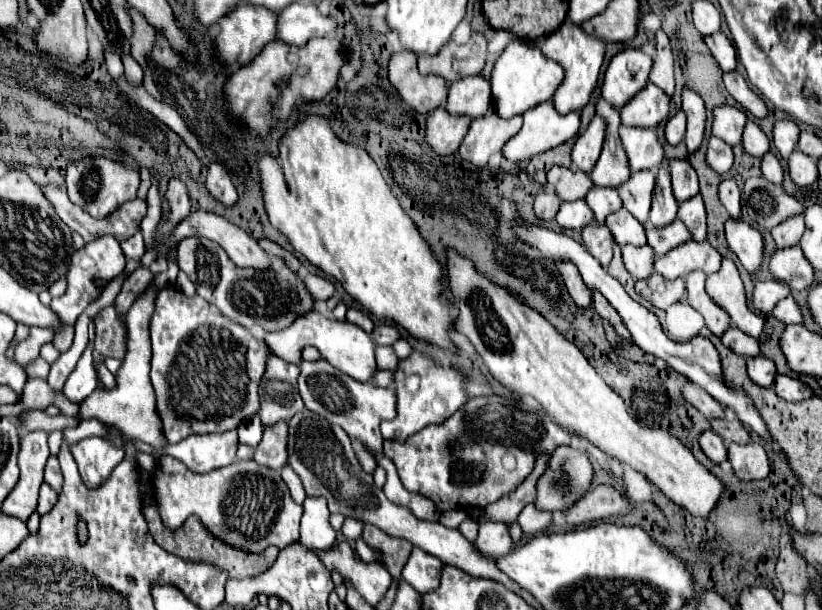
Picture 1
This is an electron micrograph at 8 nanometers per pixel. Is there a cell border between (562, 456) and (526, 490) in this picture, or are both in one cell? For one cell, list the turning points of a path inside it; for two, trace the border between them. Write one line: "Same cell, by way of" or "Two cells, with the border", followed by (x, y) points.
Two cells, with the border (533, 504), (537, 481), (539, 480), (539, 477), (544, 473), (544, 468), (546, 467), (547, 461), (549, 460), (550, 454)

